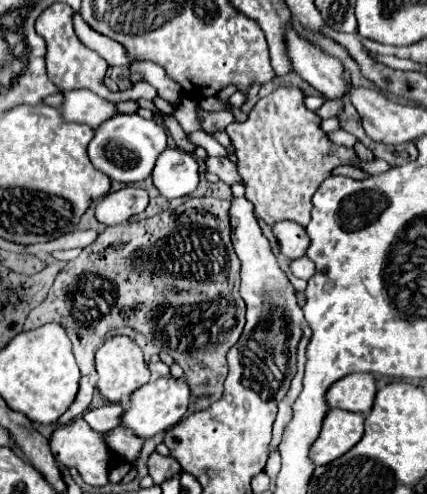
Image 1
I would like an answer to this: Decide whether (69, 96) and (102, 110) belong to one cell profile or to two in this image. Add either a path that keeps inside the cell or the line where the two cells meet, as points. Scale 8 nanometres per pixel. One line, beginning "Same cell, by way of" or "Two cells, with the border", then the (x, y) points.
Same cell, by way of (87, 98)

